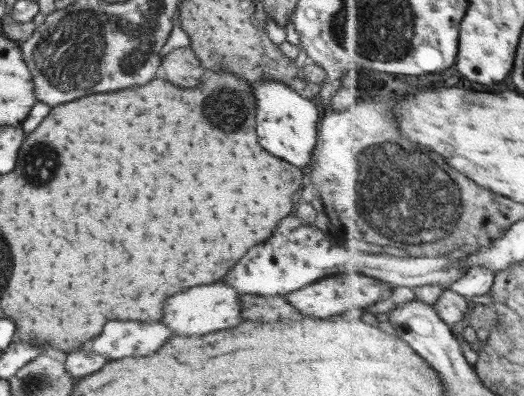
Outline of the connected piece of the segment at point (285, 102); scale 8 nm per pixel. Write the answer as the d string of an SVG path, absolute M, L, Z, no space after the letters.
M264 79L252 83L251 90L258 105L256 109L256 133L258 143L272 155L292 163L295 167L306 170L312 161L313 151L318 139L317 126L324 107L316 100L310 100L286 84Z

